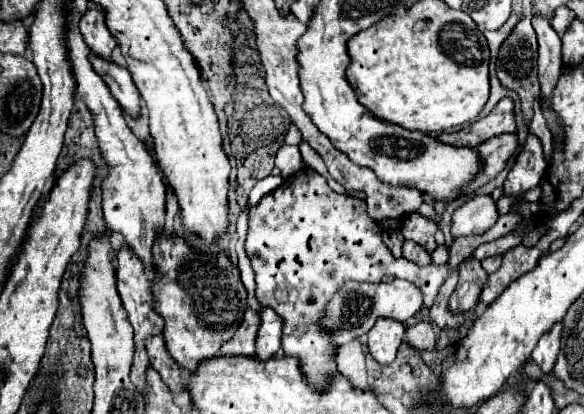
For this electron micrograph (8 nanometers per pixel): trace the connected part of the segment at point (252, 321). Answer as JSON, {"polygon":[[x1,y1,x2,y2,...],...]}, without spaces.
{"polygon":[[246,310,244,320,238,328,238,332,234,334,234,338,230,342,224,342,220,348,222,356,254,356,254,338,258,332,258,314,254,314,254,310]]}

